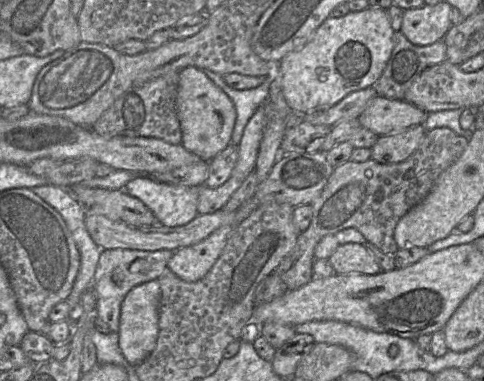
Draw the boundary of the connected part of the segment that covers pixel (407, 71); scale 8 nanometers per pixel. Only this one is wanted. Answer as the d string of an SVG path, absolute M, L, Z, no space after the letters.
M396 31L393 33L391 56L372 87L379 96L404 100L405 92L423 70L445 60L446 45L443 40L418 46Z

